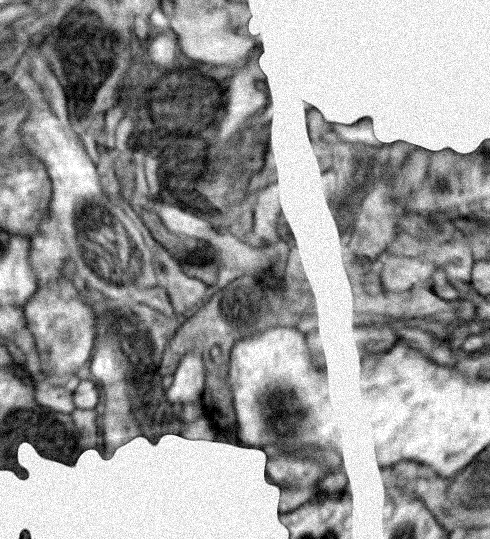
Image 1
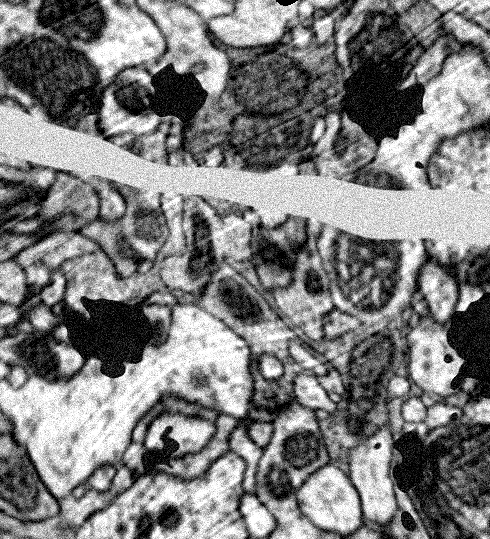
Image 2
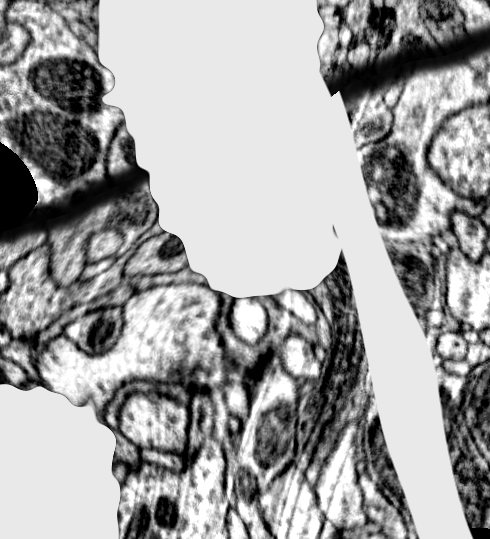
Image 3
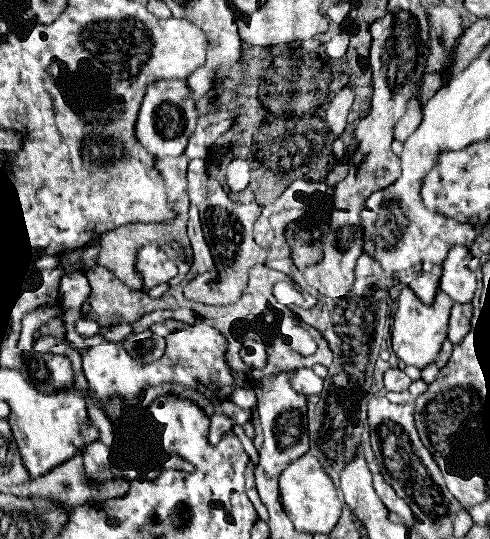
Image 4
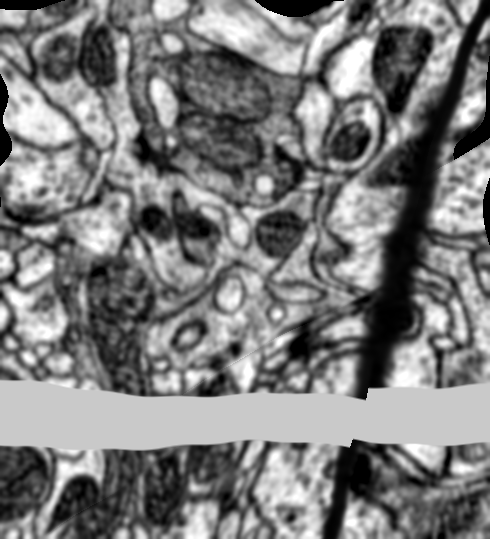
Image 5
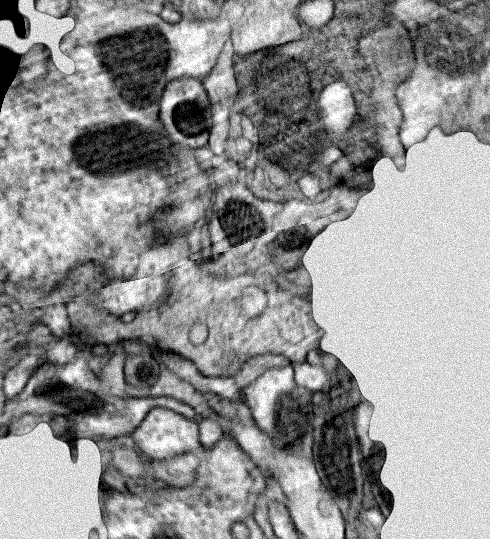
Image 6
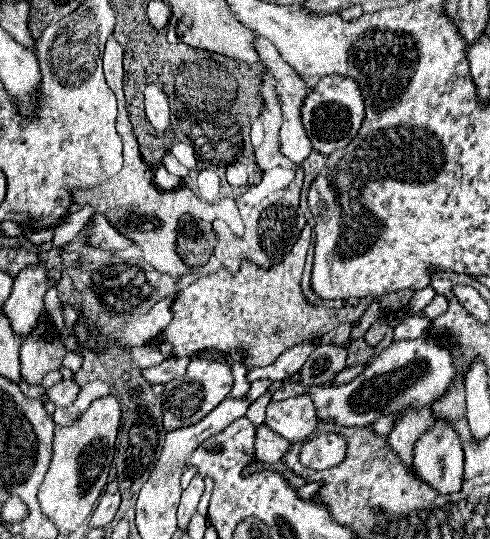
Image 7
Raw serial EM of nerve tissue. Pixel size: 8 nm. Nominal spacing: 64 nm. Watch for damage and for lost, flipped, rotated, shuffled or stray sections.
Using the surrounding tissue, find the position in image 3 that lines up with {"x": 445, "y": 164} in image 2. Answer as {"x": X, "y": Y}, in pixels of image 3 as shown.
{"x": 453, "y": 143}

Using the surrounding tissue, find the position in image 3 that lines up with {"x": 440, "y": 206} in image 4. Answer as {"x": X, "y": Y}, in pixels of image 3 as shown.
{"x": 441, "y": 177}

